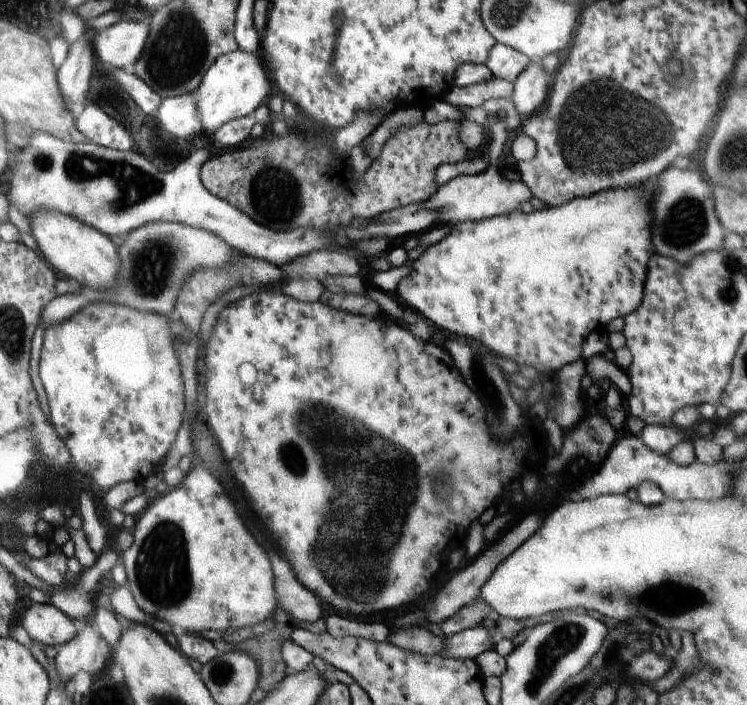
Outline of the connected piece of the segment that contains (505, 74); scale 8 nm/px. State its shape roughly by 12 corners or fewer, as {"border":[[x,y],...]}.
{"border":[[494,43],[483,62],[496,79],[515,82],[531,60]]}

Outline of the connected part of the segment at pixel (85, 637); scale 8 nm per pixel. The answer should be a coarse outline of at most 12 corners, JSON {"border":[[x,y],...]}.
{"border":[[79,625],[57,647],[54,666],[64,681],[80,670],[94,677],[109,658],[95,626]]}

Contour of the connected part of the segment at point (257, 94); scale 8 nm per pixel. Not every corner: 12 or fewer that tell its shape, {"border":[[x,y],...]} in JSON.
{"border":[[223,54],[193,94],[200,131],[252,115],[274,84],[261,54]]}

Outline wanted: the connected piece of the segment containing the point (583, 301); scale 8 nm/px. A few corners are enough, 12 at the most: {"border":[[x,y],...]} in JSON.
{"border":[[651,188],[458,224],[398,296],[539,372],[635,311]]}

